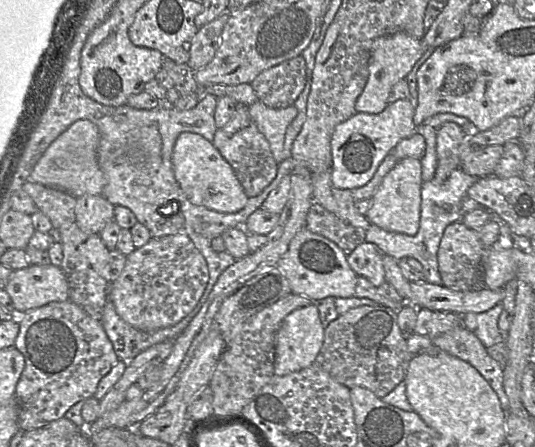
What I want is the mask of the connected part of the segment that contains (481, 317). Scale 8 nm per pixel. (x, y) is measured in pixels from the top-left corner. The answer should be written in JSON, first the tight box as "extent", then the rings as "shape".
{"extent":[462,303,507,347],"shape":[[[498,303],[484,312],[468,312],[463,315],[462,325],[472,332],[485,347],[490,347],[503,340],[507,342],[507,335],[498,327],[498,320],[503,311],[503,304]]]}

